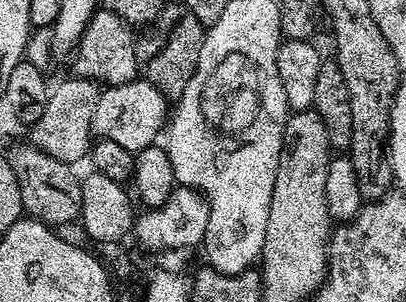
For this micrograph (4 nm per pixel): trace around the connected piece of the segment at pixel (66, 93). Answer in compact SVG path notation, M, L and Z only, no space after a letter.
M69 78L53 85L44 112L29 129L29 143L36 145L44 154L60 162L74 166L77 160L85 161L92 147L92 114L98 105L99 85L93 80Z

